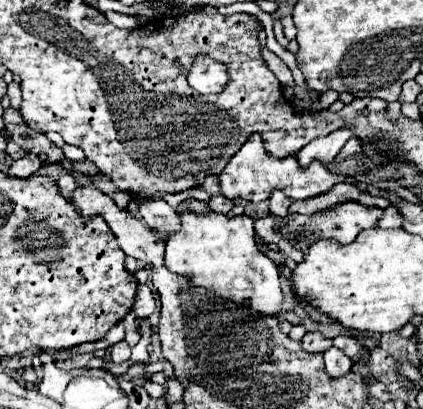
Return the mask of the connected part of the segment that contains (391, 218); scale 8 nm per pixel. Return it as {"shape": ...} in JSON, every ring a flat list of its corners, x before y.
{"shape":[[391,205,383,211,383,217,379,219,379,227,401,227,401,221,403,221,401,211]]}

